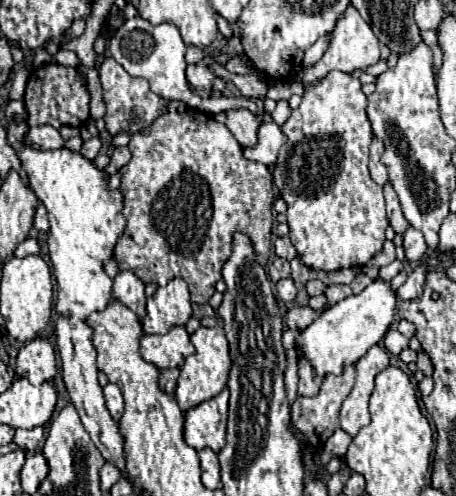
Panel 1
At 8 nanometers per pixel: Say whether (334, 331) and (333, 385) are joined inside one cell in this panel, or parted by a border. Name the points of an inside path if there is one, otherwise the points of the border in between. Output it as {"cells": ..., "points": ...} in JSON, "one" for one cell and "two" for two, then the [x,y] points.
{"cells":"two","points":[[323,379],[325,377],[328,377],[330,374],[343,374],[344,370],[347,369],[348,366],[355,365]]}

